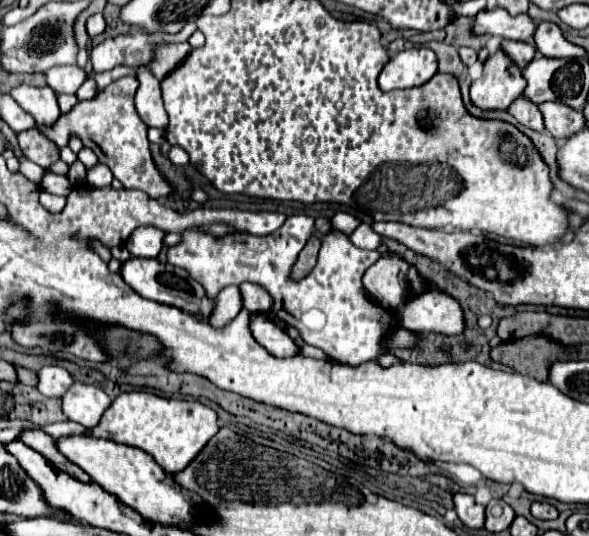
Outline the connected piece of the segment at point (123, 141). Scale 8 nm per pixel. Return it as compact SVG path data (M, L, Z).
M122 77L114 83L110 83L106 89L102 89L94 99L90 101L78 101L68 113L62 113L54 125L36 125L36 129L48 137L52 143L56 143L58 149L66 147L70 141L70 135L78 137L84 147L92 149L92 141L100 147L104 153L104 163L110 167L114 177L126 187L126 189L140 189L146 191L152 199L168 197L174 193L174 187L168 183L168 179L162 175L162 171L156 167L152 153L150 153L150 141L146 137L148 127L138 117L134 109L134 93L138 89L136 77Z

